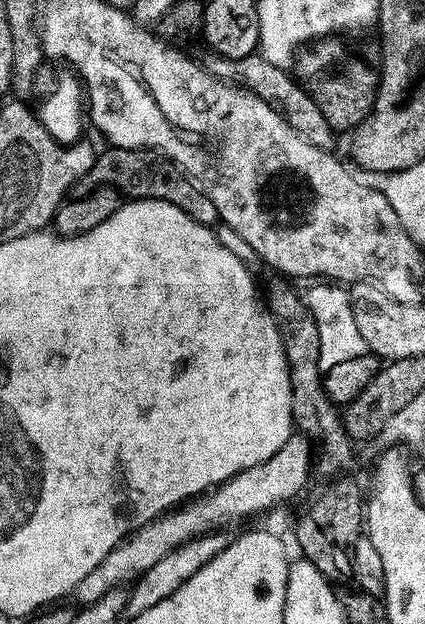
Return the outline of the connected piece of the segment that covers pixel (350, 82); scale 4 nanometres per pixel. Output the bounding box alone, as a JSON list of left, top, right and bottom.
[295,38,378,130]

